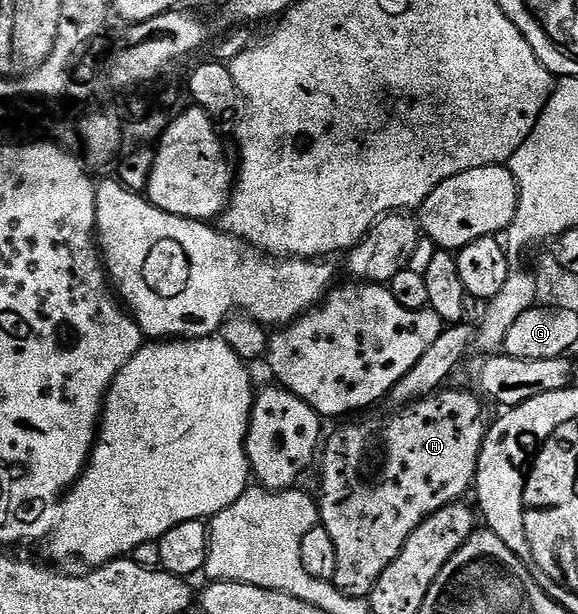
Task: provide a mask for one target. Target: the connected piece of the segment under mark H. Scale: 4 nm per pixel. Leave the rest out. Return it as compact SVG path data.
M450 388L432 392L413 404L400 407L392 416L371 416L368 420L337 429L328 440L326 437L318 461L323 477L319 480L317 503L321 526L329 538L333 538L333 550L337 550L333 582L341 594L349 598L370 597L377 578L381 578L389 562L401 554L409 534L446 504L462 501L463 495L466 492L468 495L474 485L485 435L483 408L474 391L458 392Z

